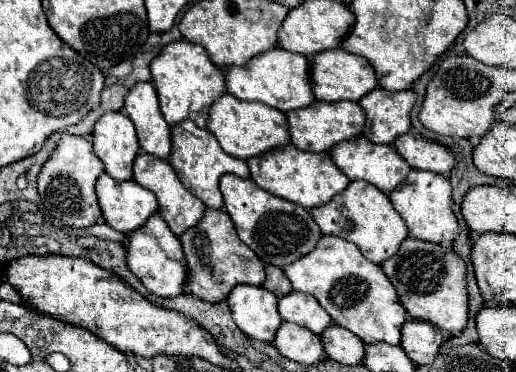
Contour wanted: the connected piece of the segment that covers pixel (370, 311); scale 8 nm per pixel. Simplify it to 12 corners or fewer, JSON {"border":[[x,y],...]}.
{"border":[[322,236],[284,266],[364,344],[400,344],[404,306],[356,244]]}

